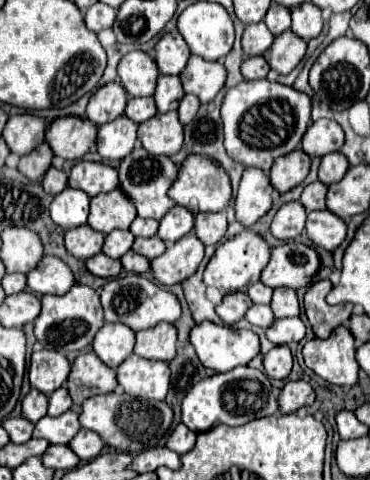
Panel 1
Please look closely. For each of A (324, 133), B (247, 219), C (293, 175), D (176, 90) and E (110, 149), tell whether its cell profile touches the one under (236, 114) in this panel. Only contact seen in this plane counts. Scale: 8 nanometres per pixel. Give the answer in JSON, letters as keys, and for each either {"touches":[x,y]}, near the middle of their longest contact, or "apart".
{"A":{"touches":[304,133]},"B":{"touches":[258,168]},"C":{"touches":[281,156]},"D":"apart","E":"apart"}

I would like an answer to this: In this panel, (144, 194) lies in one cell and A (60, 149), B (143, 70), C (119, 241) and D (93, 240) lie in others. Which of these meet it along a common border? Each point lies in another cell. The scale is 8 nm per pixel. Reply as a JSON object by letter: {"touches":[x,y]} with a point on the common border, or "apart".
{"A":"apart","B":"apart","C":"apart","D":"apart"}

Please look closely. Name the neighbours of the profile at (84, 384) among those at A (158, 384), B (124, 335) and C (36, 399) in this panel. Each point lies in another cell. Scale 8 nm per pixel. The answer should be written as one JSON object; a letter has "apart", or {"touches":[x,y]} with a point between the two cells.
{"A":{"touches":[116,378]},"B":{"touches":[103,361]},"C":"apart"}

